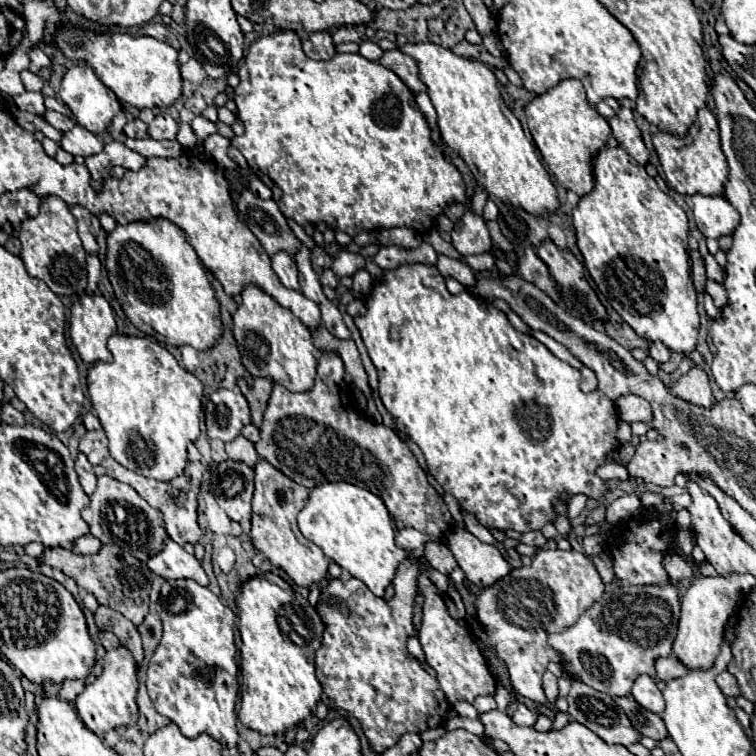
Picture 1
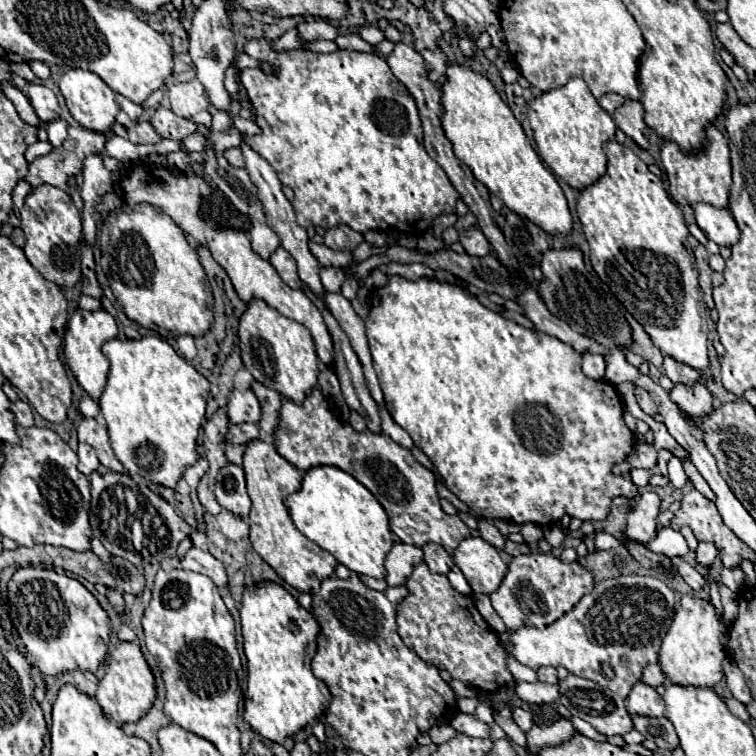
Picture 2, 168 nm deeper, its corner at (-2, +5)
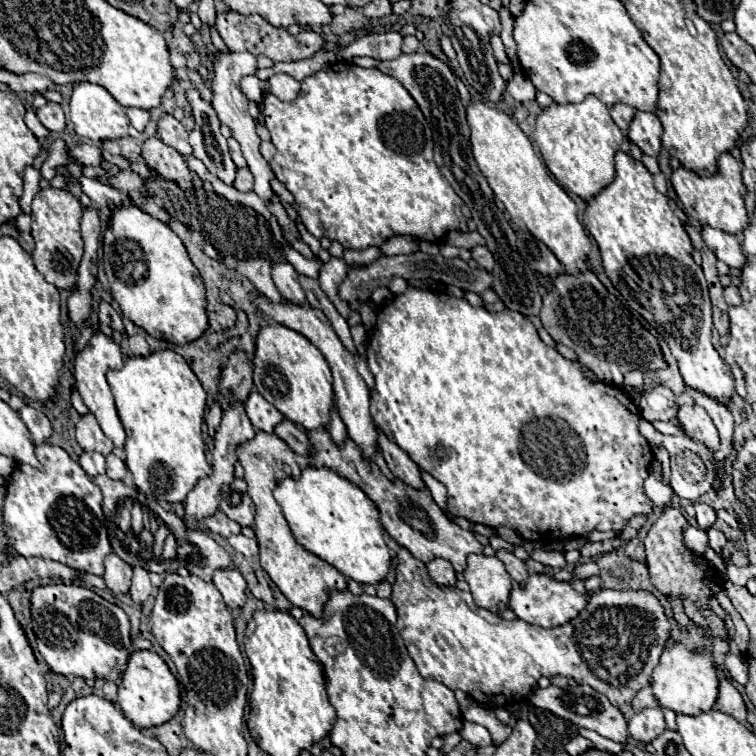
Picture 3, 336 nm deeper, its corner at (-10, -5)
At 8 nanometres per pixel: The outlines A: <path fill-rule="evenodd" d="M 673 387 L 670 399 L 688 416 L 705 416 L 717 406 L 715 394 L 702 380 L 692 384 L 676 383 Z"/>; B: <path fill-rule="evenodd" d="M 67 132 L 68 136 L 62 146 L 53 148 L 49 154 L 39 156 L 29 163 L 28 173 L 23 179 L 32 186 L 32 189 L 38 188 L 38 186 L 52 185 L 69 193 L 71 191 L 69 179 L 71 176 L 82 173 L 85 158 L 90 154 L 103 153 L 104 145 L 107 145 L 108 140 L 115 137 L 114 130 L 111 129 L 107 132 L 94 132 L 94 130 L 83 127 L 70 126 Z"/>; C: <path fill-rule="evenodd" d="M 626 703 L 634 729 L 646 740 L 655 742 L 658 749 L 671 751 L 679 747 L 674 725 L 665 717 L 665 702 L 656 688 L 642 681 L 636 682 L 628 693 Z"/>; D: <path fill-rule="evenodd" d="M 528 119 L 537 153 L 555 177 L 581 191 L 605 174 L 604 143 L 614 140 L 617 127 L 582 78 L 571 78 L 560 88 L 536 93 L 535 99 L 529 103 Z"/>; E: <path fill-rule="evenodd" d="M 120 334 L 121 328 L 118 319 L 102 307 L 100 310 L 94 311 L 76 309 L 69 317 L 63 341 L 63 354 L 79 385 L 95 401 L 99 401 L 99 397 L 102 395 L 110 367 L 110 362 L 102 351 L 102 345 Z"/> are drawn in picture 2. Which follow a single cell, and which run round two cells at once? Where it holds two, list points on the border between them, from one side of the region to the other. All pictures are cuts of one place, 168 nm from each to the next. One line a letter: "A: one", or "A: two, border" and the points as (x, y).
A: one
B: one
C: two, border (631, 715), (638, 713), (650, 717), (664, 716)
D: one
E: one

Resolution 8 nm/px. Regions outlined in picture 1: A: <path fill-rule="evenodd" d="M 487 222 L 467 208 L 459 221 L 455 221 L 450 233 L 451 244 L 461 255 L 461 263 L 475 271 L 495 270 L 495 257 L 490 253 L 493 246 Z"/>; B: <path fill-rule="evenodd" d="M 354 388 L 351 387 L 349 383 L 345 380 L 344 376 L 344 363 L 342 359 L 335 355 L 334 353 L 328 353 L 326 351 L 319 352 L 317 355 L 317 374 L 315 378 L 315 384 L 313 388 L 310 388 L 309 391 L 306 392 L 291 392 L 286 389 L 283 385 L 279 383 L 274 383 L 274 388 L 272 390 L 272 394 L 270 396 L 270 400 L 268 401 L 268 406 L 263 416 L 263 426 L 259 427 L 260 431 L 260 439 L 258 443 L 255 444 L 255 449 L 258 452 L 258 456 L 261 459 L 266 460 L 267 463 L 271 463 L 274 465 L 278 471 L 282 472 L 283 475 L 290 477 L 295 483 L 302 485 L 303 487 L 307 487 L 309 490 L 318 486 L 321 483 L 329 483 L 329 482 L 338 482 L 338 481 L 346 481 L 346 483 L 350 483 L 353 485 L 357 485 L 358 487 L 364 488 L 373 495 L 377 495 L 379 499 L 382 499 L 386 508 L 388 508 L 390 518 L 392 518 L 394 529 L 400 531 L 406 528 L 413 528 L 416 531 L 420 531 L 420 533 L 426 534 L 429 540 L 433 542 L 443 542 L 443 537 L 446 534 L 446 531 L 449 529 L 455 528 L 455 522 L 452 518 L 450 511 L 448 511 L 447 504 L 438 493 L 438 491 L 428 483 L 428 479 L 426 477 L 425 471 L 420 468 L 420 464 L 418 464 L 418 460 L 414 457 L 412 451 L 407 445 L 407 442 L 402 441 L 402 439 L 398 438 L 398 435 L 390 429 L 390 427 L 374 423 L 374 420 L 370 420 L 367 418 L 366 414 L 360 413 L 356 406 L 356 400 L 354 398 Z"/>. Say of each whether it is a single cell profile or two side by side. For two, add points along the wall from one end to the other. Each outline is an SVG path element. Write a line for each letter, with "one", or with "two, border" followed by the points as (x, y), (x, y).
A: two, border (489, 252), (475, 254), (461, 256)
B: one

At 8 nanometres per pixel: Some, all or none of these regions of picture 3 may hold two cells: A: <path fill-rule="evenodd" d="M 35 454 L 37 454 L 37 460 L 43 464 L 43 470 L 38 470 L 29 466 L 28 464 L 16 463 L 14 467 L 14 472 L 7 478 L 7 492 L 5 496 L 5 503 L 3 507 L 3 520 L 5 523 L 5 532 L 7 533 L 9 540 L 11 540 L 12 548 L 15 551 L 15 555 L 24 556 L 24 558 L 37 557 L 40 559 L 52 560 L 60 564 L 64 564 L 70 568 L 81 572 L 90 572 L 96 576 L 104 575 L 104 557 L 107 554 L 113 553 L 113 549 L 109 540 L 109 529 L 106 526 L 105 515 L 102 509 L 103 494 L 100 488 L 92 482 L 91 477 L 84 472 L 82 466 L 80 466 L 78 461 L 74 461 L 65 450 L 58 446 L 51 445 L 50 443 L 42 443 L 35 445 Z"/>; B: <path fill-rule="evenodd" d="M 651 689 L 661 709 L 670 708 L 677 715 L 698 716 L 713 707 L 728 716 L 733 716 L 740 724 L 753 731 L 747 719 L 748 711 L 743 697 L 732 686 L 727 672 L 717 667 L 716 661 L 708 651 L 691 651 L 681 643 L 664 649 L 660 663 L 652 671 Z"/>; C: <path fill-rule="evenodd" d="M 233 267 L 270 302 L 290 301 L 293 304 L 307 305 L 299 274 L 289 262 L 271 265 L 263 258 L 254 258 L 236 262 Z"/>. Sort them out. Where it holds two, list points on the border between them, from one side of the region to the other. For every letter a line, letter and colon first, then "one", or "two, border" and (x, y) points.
A: one
B: two, border (717, 667), (715, 669), (718, 678), (717, 696), (713, 706)
C: two, border (273, 265), (270, 273), (271, 280), (285, 300)

